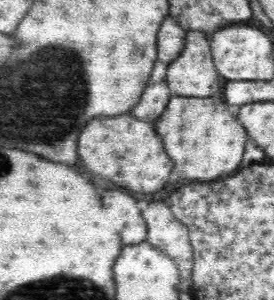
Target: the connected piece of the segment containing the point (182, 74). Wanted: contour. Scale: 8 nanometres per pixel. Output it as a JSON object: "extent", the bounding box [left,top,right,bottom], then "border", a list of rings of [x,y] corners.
{"extent":[166,31,224,98],"border":[[[186,31],[186,44],[182,45],[181,53],[167,63],[166,80],[171,96],[206,98],[222,95],[224,79],[215,71],[208,41],[208,35],[205,32]]]}

